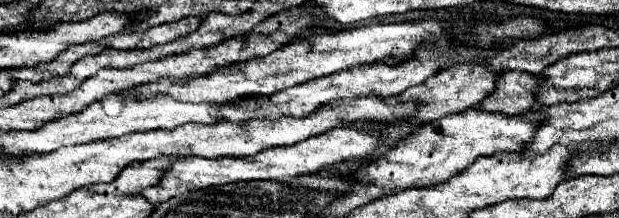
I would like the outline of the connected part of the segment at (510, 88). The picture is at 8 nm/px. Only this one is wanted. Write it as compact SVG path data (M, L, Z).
M506 71L498 77L494 91L488 97L484 97L478 109L504 115L526 113L536 103L534 89L538 89L538 85L540 79L536 75L522 71Z

